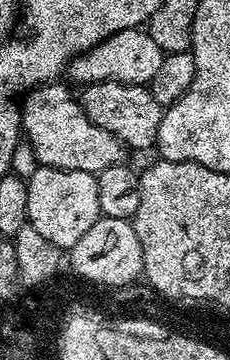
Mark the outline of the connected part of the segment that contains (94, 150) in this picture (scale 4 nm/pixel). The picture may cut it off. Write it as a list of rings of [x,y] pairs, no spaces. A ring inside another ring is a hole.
[[[63,82],[41,84],[22,97],[21,132],[44,168],[97,174],[109,166],[124,163],[129,155],[128,149],[116,136],[109,134],[109,130],[101,130],[101,126],[87,117],[76,93],[74,96]]]

